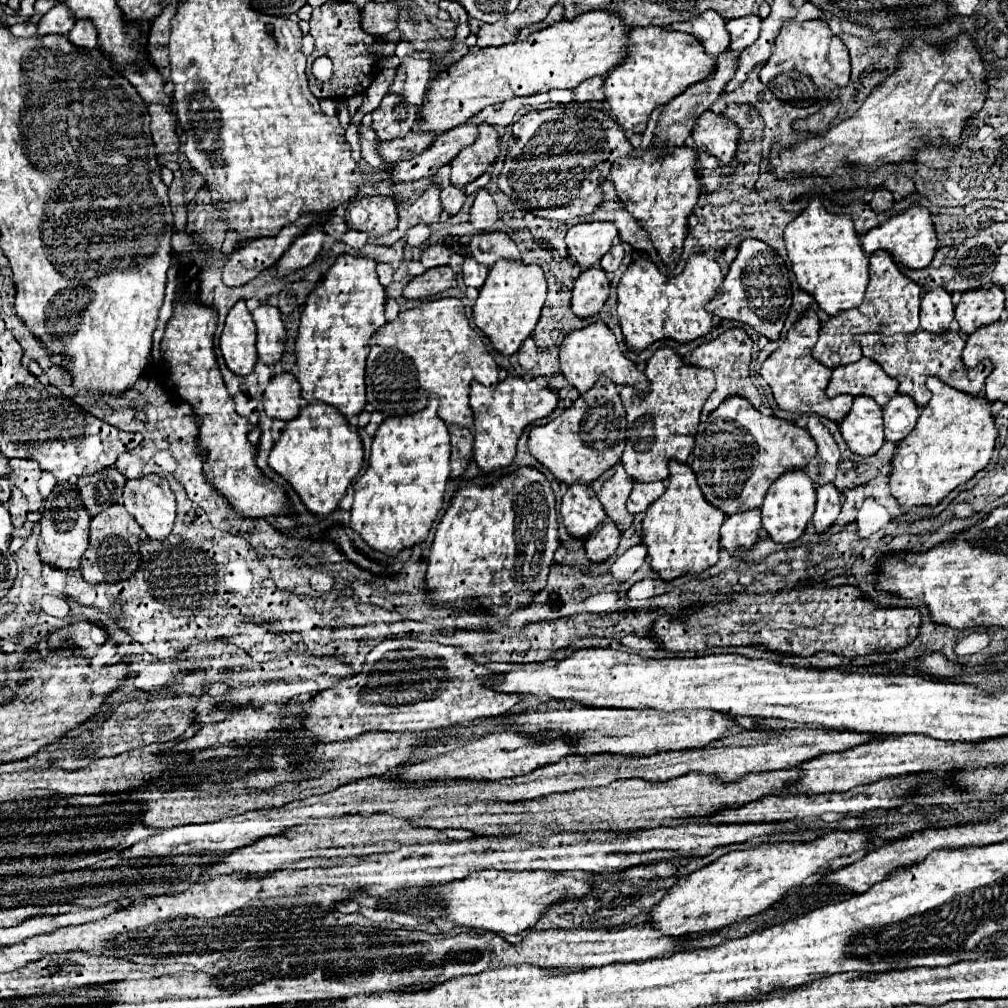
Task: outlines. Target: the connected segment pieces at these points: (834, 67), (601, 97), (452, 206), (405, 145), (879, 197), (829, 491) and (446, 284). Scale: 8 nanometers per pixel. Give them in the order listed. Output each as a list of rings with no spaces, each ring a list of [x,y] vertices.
[[[817,19],[781,27],[771,59],[767,61],[767,65],[763,65],[759,79],[775,93],[777,99],[795,107],[809,107],[815,101],[821,101],[831,89],[847,85],[849,73],[851,67],[845,43],[831,33],[827,21]]]
[[[591,77],[587,81],[583,81],[575,91],[577,101],[585,103],[585,101],[605,101],[605,93],[603,93],[603,81],[605,77]]]
[[[447,185],[445,189],[441,189],[441,203],[443,203],[443,213],[447,213],[449,217],[457,215],[459,209],[461,209],[461,205],[465,203],[463,189]]]
[[[407,133],[401,139],[379,143],[379,155],[393,163],[405,161],[415,155],[421,155],[425,149],[429,149],[433,141],[435,141],[433,133]]]
[[[877,189],[877,191],[873,193],[873,199],[871,199],[869,205],[871,205],[871,209],[877,211],[877,213],[887,211],[887,209],[891,209],[891,205],[893,205],[893,193],[887,191],[887,189]]]
[[[833,483],[817,489],[817,509],[813,515],[813,529],[817,535],[825,533],[837,519],[841,509],[841,493]]]
[[[451,267],[429,269],[427,273],[413,277],[409,281],[409,285],[403,289],[403,297],[405,299],[429,299],[449,289],[453,285],[453,279],[455,279],[455,273],[451,271]]]

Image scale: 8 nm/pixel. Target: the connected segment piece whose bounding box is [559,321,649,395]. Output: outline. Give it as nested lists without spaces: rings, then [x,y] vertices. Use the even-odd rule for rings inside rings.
[[[591,323],[585,329],[573,331],[569,333],[559,349],[559,363],[561,363],[561,375],[569,381],[571,387],[575,387],[581,395],[587,393],[597,381],[599,377],[605,377],[609,381],[613,381],[615,385],[629,385],[635,387],[637,391],[649,391],[647,387],[647,377],[645,373],[637,371],[635,363],[631,363],[619,349],[615,335],[611,333],[611,329],[603,323]]]

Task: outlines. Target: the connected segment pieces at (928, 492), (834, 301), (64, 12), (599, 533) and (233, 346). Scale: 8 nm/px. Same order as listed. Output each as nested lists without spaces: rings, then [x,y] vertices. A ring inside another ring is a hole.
[[[937,377],[927,379],[927,389],[933,393],[933,397],[925,407],[919,409],[919,419],[915,429],[901,443],[897,443],[897,451],[891,461],[893,469],[889,477],[889,489],[901,507],[901,515],[913,511],[915,507],[939,505],[955,487],[967,483],[977,471],[985,469],[995,449],[997,431],[995,431],[995,421],[989,413],[991,403],[987,403],[987,399],[971,397],[963,391],[947,387]]]
[[[813,199],[809,207],[785,227],[785,247],[799,287],[811,293],[829,317],[861,305],[869,283],[869,259],[861,249],[849,217],[831,215],[819,199]]]
[[[65,3],[55,5],[49,13],[43,15],[43,19],[39,21],[39,35],[49,35],[49,33],[59,33],[59,35],[67,35],[75,25],[73,13],[65,7]]]
[[[603,519],[603,523],[585,541],[587,559],[593,563],[607,561],[615,553],[619,539],[621,531],[615,527],[615,523],[611,523],[611,519]]]
[[[245,301],[235,303],[229,311],[221,333],[221,353],[225,365],[235,375],[249,375],[255,367],[255,323]]]

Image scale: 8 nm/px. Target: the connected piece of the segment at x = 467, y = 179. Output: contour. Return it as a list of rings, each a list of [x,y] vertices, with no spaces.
[[[481,123],[479,125],[479,137],[477,141],[463,149],[453,161],[451,161],[451,183],[453,185],[467,185],[487,173],[487,167],[495,163],[499,155],[499,135],[495,127]]]

